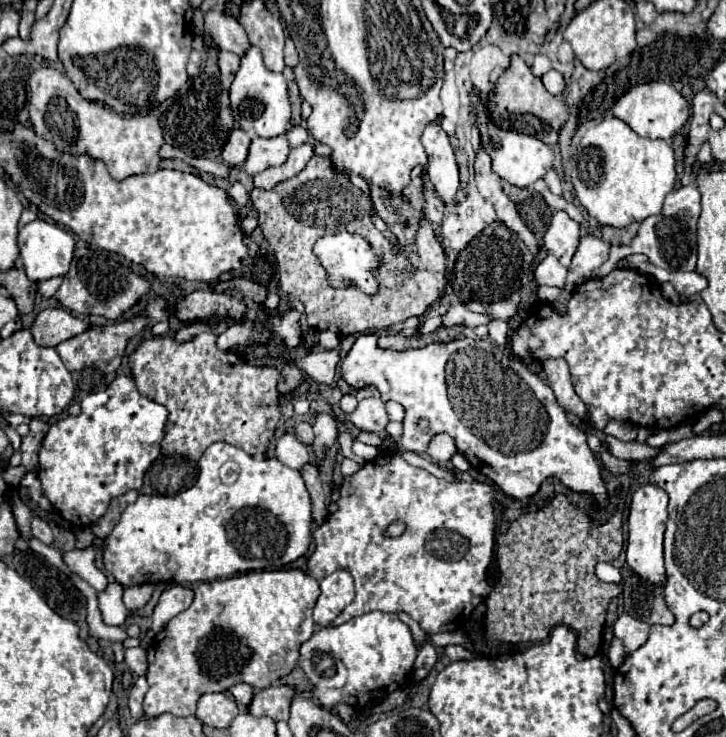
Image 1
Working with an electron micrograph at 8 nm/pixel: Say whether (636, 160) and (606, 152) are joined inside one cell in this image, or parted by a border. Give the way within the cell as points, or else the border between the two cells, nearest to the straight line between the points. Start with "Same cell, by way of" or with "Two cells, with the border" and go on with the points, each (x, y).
Same cell, by way of (621, 160)

